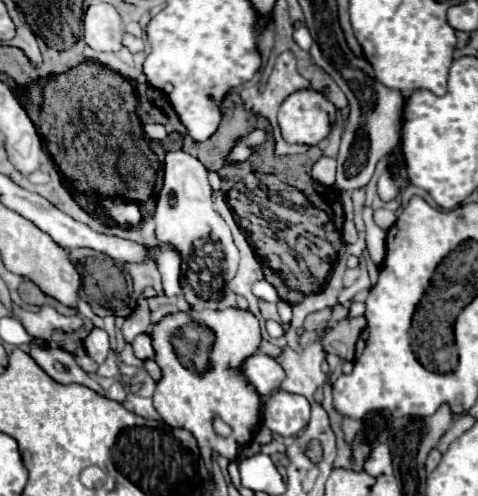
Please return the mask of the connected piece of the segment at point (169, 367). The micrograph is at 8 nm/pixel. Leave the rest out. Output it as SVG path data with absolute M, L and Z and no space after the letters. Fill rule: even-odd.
M239 308L203 312L189 310L167 316L161 324L155 326L151 338L157 354L157 364L161 368L161 380L157 382L153 402L163 422L171 428L189 430L197 438L201 448L209 446L211 450L215 450L217 434L213 430L213 416L217 414L233 428L231 436L219 438L219 454L227 456L229 460L237 460L237 454L241 454L243 446L251 442L259 424L259 396L255 394L254 387L245 382L237 372L239 362L251 356L261 344L259 320L251 312ZM183 322L203 322L203 326L211 326L211 330L215 330L215 350L211 350L211 366L207 366L207 374L191 374L191 370L183 370L183 366L179 366L179 358L171 338L174 332L183 326Z

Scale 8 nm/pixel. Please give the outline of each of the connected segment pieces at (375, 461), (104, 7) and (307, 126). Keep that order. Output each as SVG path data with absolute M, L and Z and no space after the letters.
M375 448L371 452L371 458L365 462L365 470L371 476L381 476L381 474L393 474L393 466L391 466L391 458L387 456L385 448Z
M91 4L83 20L83 40L93 50L119 52L123 48L123 22L111 4Z
M297 90L279 108L281 134L289 144L319 144L329 136L337 108L317 90Z

